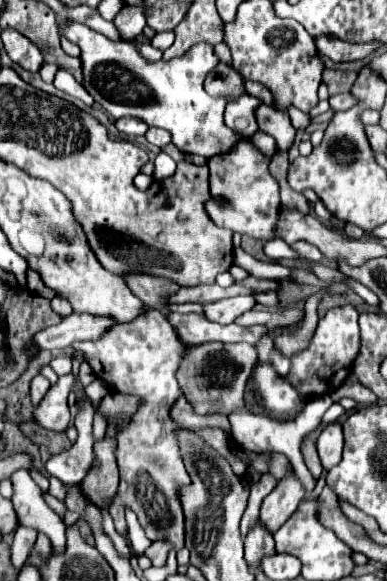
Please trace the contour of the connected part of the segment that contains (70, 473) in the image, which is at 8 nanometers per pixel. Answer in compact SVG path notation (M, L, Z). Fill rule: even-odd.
M78 399L80 411L74 419L78 429L78 441L64 453L50 457L44 467L50 475L58 477L62 483L80 483L88 471L94 467L94 437L92 437L92 421L94 421L94 405Z

